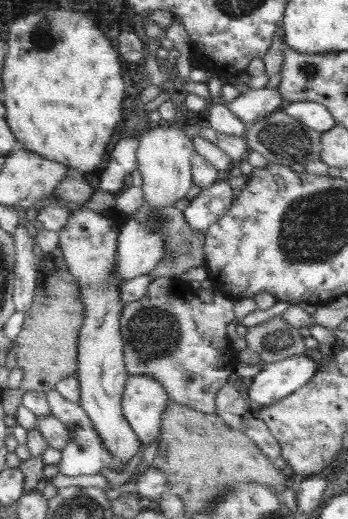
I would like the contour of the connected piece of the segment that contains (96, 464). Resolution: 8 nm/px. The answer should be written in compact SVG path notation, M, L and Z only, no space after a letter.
M56 390L47 393L47 399L51 406L51 411L56 418L59 418L71 431L71 440L62 452L62 460L56 465L59 473L66 476L86 476L86 474L98 474L102 468L111 468L115 472L121 472L115 468L115 454L108 450L104 444L99 431L95 429L94 422L88 416L87 410L78 402L72 402L61 392Z

